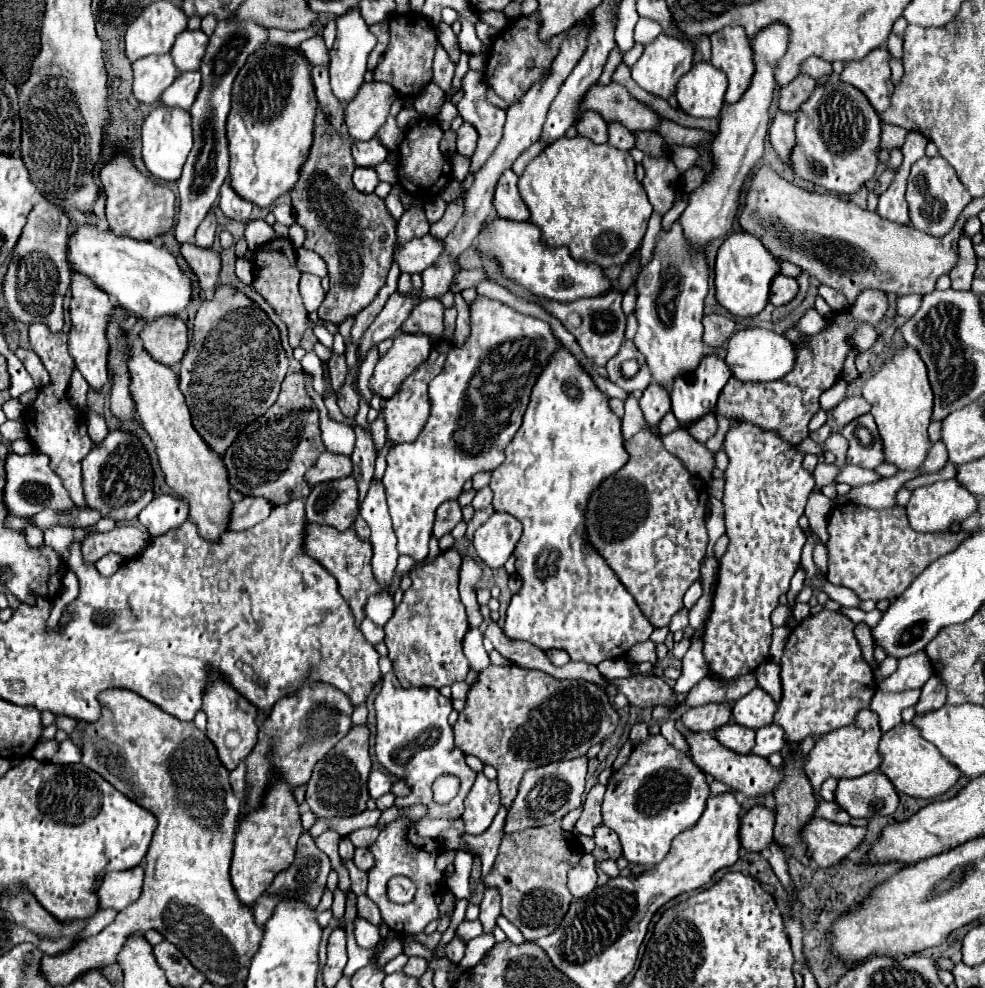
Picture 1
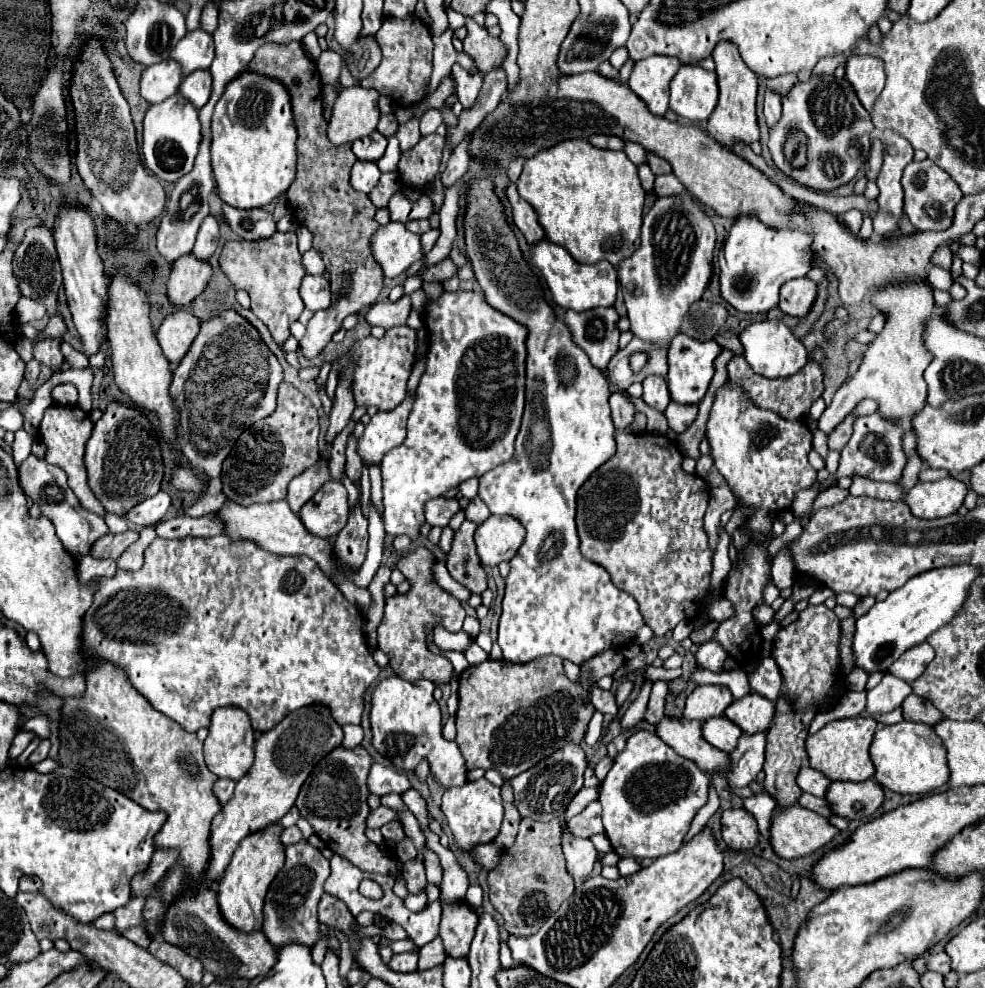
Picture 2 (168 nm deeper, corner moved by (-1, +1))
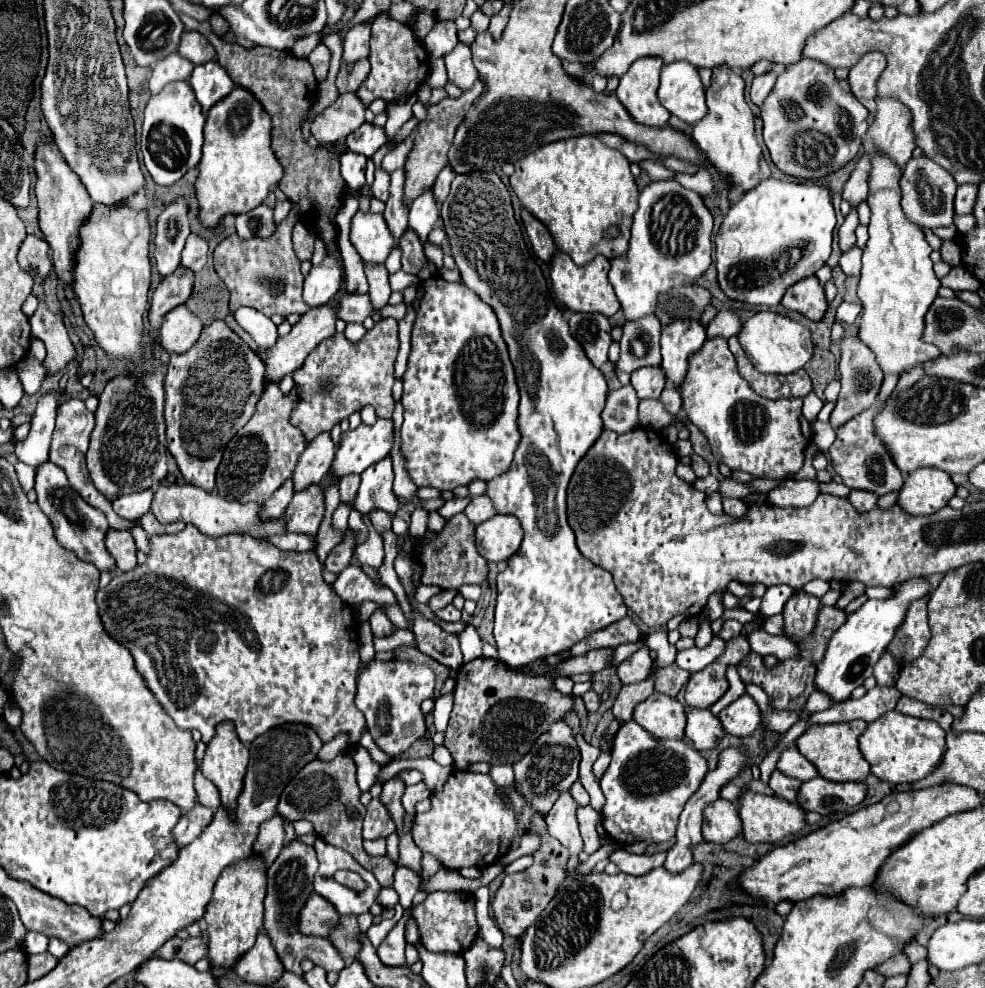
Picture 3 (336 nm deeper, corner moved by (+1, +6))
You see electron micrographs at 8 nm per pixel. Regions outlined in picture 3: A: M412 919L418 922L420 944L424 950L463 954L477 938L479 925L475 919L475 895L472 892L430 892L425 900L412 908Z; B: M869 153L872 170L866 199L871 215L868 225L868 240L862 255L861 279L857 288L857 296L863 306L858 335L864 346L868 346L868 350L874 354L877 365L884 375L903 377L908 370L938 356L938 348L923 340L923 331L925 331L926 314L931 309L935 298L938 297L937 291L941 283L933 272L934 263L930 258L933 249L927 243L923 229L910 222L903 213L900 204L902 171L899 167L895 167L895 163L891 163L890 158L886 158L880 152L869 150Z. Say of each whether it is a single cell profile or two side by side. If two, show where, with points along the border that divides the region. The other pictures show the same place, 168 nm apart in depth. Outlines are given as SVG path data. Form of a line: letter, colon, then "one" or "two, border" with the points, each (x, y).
A: one
B: one

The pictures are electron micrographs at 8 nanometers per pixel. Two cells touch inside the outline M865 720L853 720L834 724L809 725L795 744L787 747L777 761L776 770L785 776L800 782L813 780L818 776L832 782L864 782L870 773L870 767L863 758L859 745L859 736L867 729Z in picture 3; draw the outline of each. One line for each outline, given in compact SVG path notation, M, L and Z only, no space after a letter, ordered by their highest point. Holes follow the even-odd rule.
M853 720L834 724L809 725L804 734L801 734L795 743L799 753L819 771L822 778L832 782L864 782L870 773L870 767L863 758L859 745L859 736L867 729L865 720Z
M795 744L783 751L777 761L776 770L780 770L785 776L795 778L800 782L807 782L820 776L817 768L799 753Z

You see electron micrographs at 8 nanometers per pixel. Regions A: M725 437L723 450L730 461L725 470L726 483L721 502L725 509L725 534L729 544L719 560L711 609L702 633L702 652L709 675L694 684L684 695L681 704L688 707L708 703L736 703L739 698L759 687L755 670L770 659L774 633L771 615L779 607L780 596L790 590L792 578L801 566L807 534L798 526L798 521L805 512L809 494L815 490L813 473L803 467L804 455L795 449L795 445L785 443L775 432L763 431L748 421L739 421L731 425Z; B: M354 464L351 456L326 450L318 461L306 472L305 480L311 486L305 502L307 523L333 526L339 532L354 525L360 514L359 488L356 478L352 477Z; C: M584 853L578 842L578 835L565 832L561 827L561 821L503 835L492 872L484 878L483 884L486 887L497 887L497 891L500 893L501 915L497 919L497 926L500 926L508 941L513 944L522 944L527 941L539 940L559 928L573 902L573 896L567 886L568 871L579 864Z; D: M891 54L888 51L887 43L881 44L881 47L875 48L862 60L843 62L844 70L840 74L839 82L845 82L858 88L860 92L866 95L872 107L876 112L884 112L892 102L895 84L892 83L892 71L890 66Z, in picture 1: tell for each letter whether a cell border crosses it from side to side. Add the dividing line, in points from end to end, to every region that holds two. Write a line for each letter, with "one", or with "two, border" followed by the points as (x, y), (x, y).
A: two, border (754, 671), (749, 671), (726, 682), (712, 674), (709, 675)
B: two, border (351, 475), (330, 479), (327, 482), (320, 482), (311, 487)
C: two, border (501, 915), (522, 934), (526, 941)
D: one

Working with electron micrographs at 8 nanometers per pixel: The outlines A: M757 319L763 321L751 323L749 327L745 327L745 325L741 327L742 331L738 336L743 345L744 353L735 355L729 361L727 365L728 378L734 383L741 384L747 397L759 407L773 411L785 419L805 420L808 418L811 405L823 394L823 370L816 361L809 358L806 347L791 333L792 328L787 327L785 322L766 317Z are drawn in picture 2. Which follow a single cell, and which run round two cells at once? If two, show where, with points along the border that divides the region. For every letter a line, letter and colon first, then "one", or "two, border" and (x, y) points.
A: two, border (743, 354), (744, 359), (755, 372), (768, 378), (779, 378), (793, 374), (810, 360)

